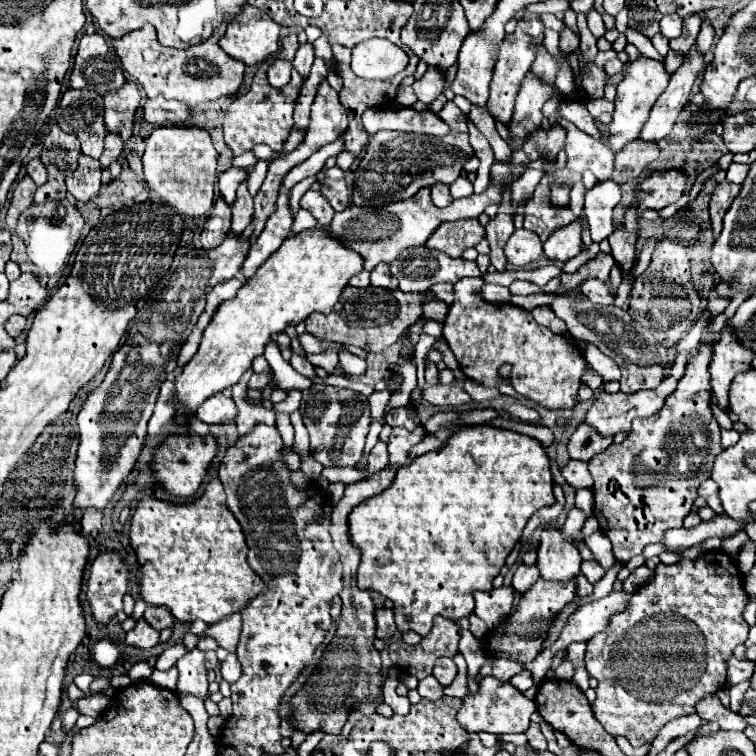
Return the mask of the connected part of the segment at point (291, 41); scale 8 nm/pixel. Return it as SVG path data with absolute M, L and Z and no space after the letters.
M293 31L285 33L285 37L281 39L281 49L275 53L275 57L279 57L279 59L291 59L295 55L297 47L299 47L297 33L293 33Z

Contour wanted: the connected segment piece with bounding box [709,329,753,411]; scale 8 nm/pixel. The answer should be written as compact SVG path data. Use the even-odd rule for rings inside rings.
M723 331L721 339L715 343L715 359L711 361L711 385L713 385L713 399L719 409L729 411L729 385L735 375L749 371L751 365L751 351L747 347L739 347L735 339L731 339L731 331Z

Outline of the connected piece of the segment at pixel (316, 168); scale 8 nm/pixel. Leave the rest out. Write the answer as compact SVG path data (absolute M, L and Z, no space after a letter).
M339 135L339 137L337 137L333 143L329 143L329 145L323 145L323 147L321 147L317 153L313 153L307 161L295 165L295 167L285 175L285 181L282 182L283 187L291 189L291 187L293 187L295 183L299 183L301 179L317 175L317 173L323 169L325 161L327 161L329 157L337 157L341 151L343 151L343 135Z

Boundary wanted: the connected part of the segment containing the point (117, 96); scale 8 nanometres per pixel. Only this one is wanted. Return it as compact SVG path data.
M127 81L117 91L105 93L105 109L103 119L109 131L119 131L121 139L127 141L133 133L133 115L139 105L139 91L137 85Z

